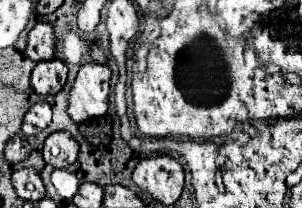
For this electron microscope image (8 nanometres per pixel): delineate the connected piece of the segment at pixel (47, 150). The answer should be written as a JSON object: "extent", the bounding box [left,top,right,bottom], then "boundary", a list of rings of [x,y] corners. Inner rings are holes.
{"extent":[42,132,78,168],"boundary":[[[56,132],[46,138],[42,154],[44,162],[52,168],[68,168],[78,156],[78,144],[66,132]]]}

